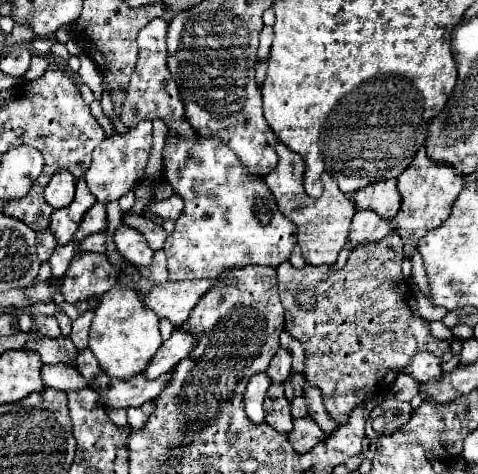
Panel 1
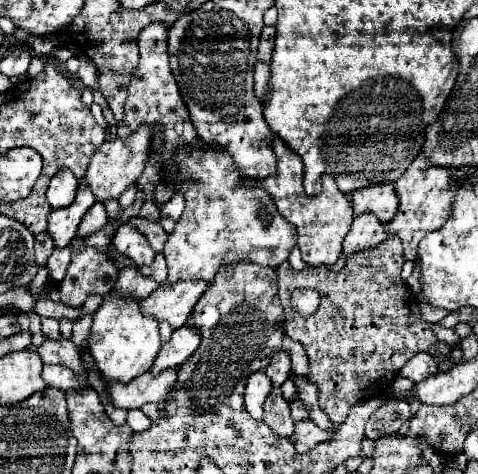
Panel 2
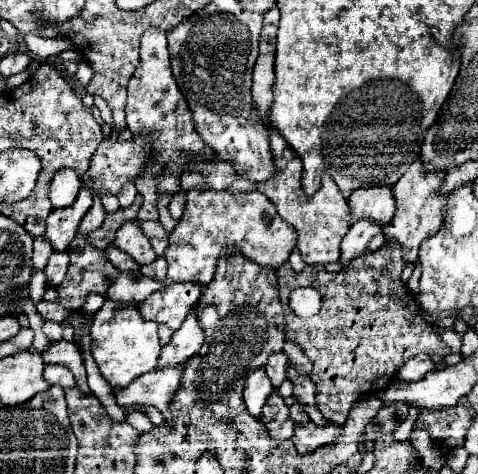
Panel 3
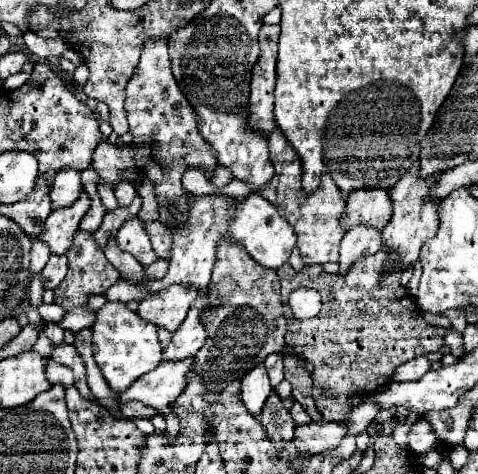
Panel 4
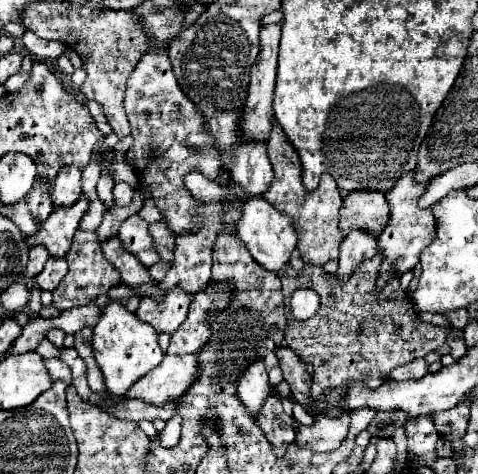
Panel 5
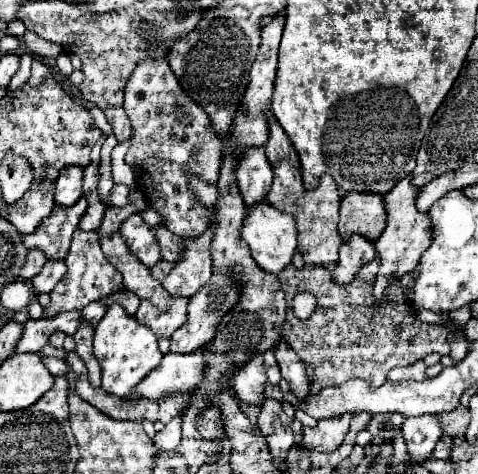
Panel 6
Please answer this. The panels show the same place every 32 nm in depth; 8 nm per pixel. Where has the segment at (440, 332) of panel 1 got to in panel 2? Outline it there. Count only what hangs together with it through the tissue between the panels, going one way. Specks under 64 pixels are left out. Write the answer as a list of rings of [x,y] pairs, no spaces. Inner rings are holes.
[[[432,324],[432,328],[434,328],[436,336],[438,336],[442,342],[446,342],[450,348],[458,348],[458,346],[460,346],[460,338],[456,336],[456,332],[454,332],[454,330],[444,328],[442,324]]]

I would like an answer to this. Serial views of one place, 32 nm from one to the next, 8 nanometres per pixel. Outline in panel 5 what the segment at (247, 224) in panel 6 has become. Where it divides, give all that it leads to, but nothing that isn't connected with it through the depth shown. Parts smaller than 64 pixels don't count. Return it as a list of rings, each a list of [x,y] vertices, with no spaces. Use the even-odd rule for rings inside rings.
[[[252,198],[242,204],[242,218],[236,232],[236,236],[246,242],[252,258],[270,272],[278,272],[290,260],[290,254],[296,248],[296,230],[292,226],[292,218],[278,212],[264,198]]]

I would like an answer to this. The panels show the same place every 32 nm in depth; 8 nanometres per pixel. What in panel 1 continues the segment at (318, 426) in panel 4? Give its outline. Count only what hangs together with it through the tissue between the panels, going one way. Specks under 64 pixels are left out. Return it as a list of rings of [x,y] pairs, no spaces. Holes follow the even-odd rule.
[[[312,418],[294,420],[294,430],[288,434],[288,440],[298,454],[306,454],[310,448],[314,448],[318,442],[326,438],[328,434],[324,434]]]

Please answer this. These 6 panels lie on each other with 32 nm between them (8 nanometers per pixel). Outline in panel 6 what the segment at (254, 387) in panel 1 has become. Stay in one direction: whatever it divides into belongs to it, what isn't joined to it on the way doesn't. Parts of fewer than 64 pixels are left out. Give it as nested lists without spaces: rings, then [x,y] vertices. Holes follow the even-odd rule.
[[[254,356],[250,358],[238,372],[234,372],[232,378],[232,388],[236,390],[236,394],[250,402],[250,404],[262,404],[264,396],[260,396],[260,388],[266,382],[266,372],[264,372],[264,358],[262,356]]]

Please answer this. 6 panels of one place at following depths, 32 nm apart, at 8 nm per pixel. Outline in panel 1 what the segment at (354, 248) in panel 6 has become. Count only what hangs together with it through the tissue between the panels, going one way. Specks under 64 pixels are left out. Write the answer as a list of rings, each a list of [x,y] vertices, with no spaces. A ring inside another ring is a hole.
[[[356,212],[354,220],[352,220],[352,230],[348,234],[348,246],[354,250],[360,244],[366,242],[378,242],[387,236],[387,230],[394,232],[390,228],[390,220],[380,220],[380,216],[376,216],[376,212]]]

